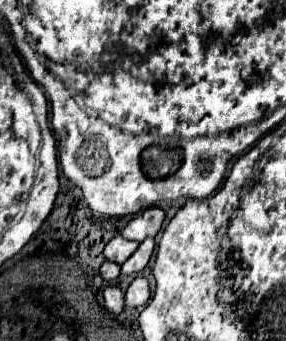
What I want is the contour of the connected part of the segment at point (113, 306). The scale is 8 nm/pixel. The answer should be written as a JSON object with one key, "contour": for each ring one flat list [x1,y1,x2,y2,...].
{"contour":[[116,284,104,288,104,306,112,314,120,314,124,310,124,292]]}

